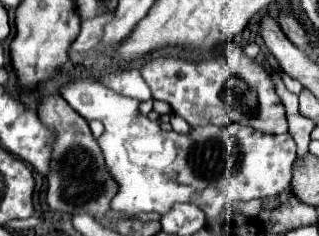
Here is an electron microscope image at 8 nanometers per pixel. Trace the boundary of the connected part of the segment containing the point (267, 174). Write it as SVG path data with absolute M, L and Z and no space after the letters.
M76 77L62 87L62 97L70 103L74 111L78 111L84 119L98 119L104 123L104 133L100 135L100 149L106 159L106 167L112 179L118 183L116 199L112 199L112 207L124 213L160 213L168 215L178 203L192 203L206 213L206 217L222 217L226 205L230 201L252 201L252 199L268 199L280 197L292 179L292 167L296 161L296 143L294 139L284 135L268 135L256 131L242 123L230 123L224 127L204 125L194 127L190 133L162 131L156 121L140 115L140 101L108 91L104 85L90 77Z

